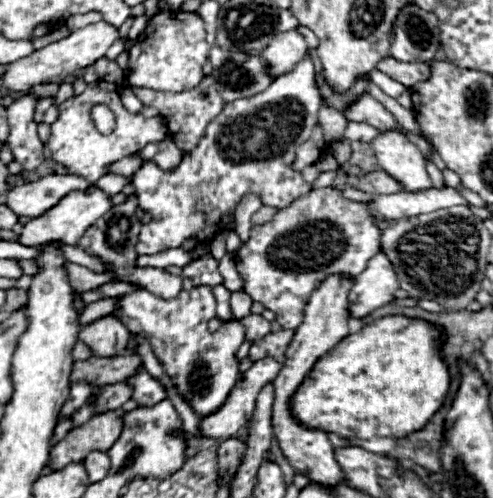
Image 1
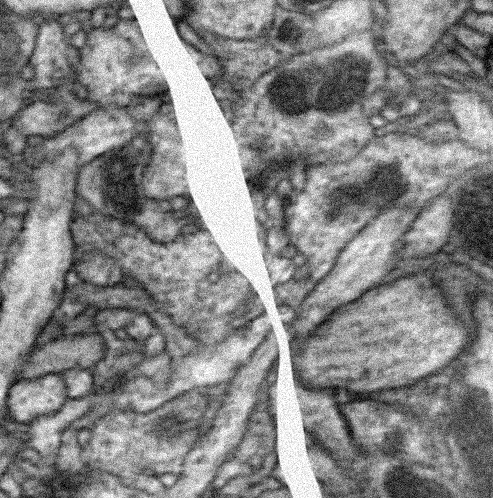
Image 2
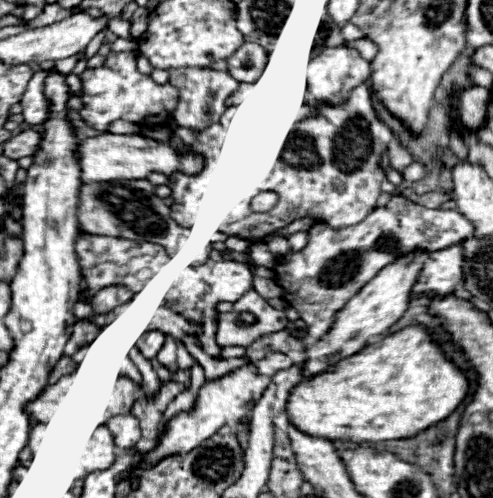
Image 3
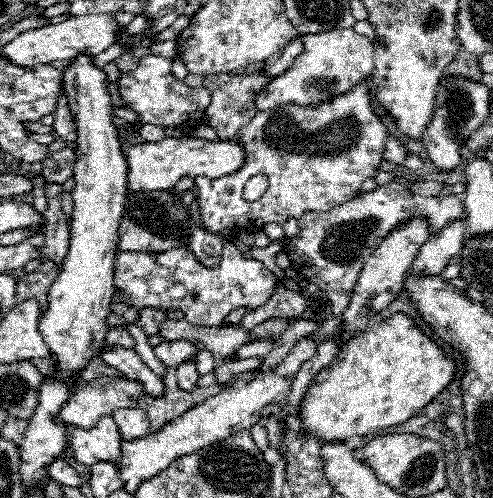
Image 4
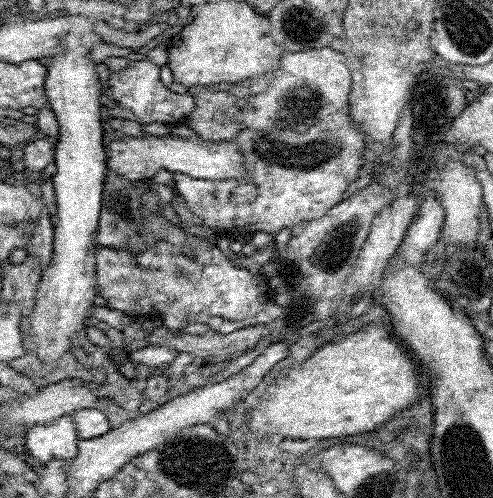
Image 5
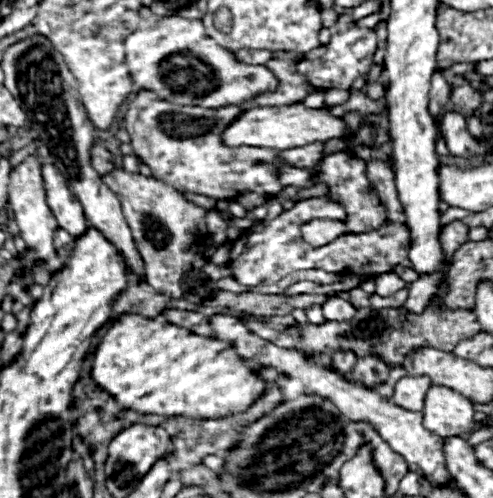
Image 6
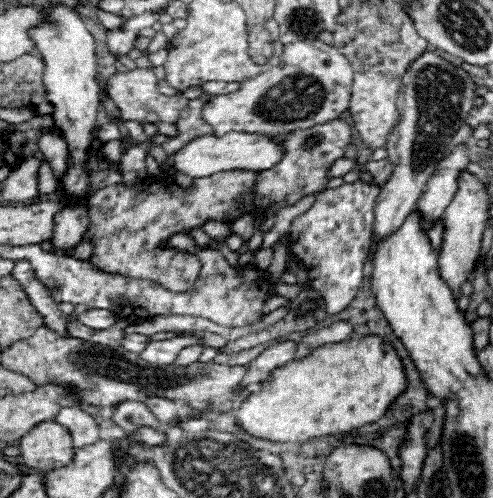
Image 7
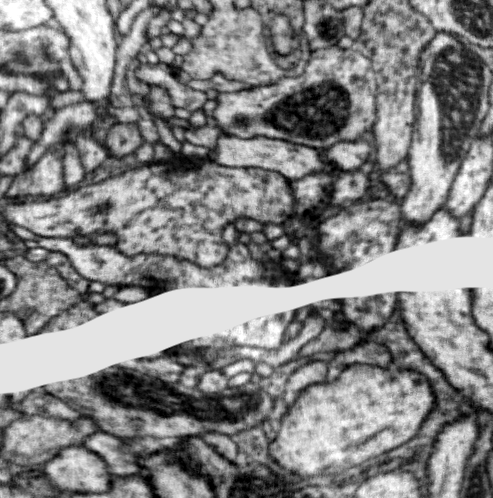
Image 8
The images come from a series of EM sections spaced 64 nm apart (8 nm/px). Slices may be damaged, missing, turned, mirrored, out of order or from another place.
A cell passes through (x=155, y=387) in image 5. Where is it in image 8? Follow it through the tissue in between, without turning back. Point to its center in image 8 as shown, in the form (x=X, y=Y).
(x=223, y=445)

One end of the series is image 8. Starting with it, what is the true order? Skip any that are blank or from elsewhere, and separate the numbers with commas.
8, 7, 6, 5, 4, 3, 2, 1

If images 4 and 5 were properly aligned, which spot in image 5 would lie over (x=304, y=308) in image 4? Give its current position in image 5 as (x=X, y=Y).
(x=283, y=316)

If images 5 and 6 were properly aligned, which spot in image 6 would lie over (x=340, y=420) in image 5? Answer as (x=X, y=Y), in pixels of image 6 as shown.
(x=148, y=397)

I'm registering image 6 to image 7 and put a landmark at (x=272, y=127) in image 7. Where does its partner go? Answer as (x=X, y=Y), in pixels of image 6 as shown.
(x=215, y=106)

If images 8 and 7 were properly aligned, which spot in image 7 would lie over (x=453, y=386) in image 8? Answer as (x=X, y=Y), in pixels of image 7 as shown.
(x=415, y=358)

